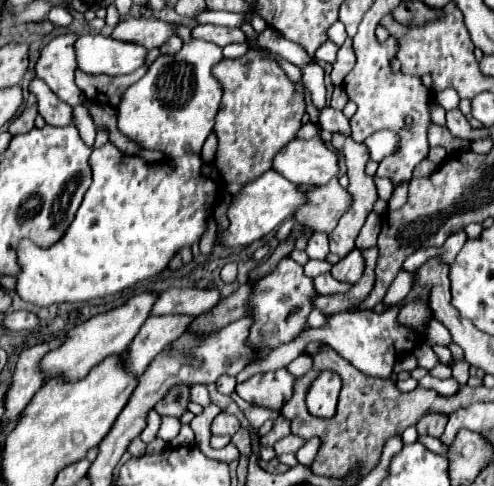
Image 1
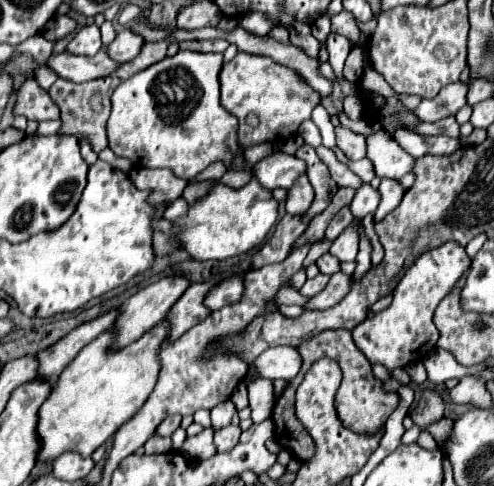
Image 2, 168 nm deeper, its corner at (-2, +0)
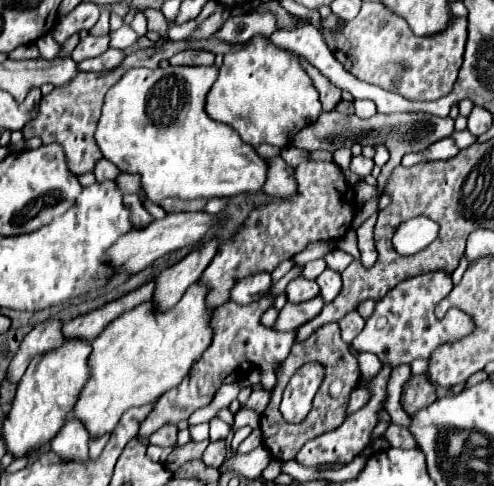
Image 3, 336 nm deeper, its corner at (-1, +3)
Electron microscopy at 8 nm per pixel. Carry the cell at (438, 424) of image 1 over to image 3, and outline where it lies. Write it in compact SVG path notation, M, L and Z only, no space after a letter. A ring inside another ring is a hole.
M411 375L401 393L401 405L409 415L413 415L417 409L429 405L435 399L435 387L427 375Z

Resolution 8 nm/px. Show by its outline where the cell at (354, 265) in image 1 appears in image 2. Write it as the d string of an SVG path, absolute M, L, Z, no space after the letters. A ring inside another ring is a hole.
M336 272L336 274L330 278L328 286L326 286L318 296L314 296L314 298L306 304L306 308L308 308L308 310L324 310L324 308L330 308L330 306L338 304L338 302L346 296L346 292L350 290L350 280L352 280L352 276L346 276L346 274L342 274L342 272Z

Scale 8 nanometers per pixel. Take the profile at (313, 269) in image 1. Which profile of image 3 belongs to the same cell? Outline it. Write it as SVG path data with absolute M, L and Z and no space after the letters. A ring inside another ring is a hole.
M315 259L315 261L311 261L309 265L305 265L305 269L303 269L303 277L305 279L317 279L321 273L323 273L323 269L325 269L327 265L325 265L325 261L323 259Z

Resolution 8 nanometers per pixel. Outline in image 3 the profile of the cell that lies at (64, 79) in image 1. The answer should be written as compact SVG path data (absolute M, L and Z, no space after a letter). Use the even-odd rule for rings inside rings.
M87 35L85 39L79 41L79 45L75 47L73 51L73 61L83 61L83 59L89 59L89 57L99 57L101 53L105 53L105 49L109 49L109 35L105 37L93 37L93 35Z

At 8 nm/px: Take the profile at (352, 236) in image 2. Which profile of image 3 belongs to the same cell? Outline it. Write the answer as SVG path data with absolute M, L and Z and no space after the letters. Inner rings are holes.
M333 249L333 251L329 251L329 253L325 255L327 267L333 269L333 271L337 271L337 273L343 273L343 269L345 269L351 261L353 261L353 257L347 255L347 253L341 251L341 249Z

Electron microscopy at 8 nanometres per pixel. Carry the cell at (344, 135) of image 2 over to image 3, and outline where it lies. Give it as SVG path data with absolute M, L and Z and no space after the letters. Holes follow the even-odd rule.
M363 155L353 157L353 161L351 161L351 171L353 171L355 175L359 175L361 179L365 179L365 177L371 173L371 169L373 169L373 161L371 161L371 159L365 159Z

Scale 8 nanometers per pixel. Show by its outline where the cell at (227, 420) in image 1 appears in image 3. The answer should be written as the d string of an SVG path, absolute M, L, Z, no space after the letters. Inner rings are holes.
M215 441L215 443L209 443L209 447L205 449L203 453L203 463L207 467L213 467L213 469L219 469L225 461L225 441Z

